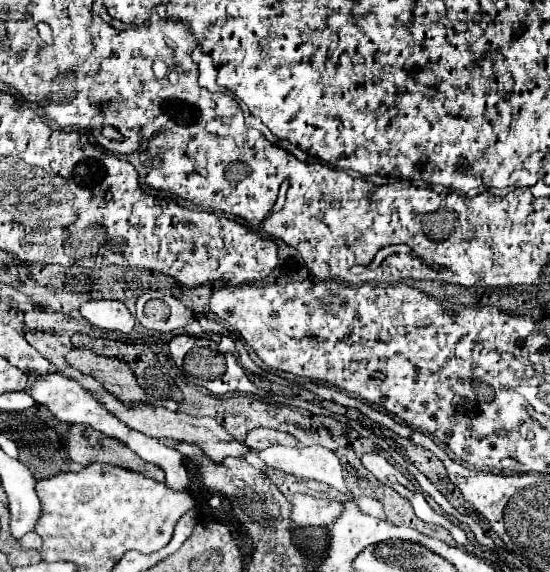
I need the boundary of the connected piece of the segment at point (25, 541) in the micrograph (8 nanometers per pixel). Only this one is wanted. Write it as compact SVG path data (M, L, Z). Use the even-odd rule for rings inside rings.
M26 533L24 537L20 537L18 539L18 545L22 547L22 549L38 549L38 545L42 543L42 539L38 537L38 533Z

